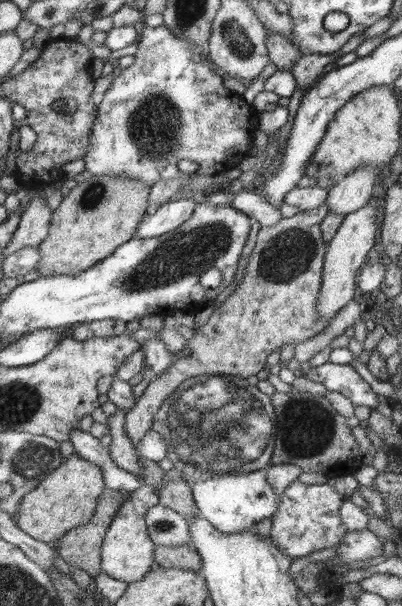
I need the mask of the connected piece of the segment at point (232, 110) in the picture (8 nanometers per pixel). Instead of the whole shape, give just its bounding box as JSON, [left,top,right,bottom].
[83,24,259,187]

